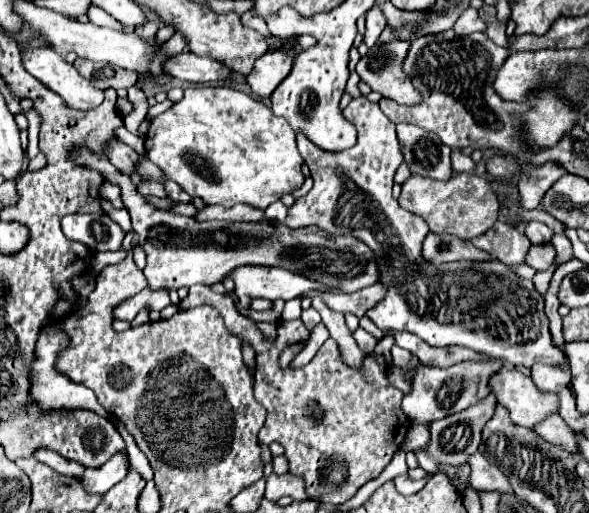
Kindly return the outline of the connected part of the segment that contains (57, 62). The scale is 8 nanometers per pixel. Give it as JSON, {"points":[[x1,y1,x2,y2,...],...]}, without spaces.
{"points":[[30,47,26,51,22,51,22,63,26,67,26,71,30,75,34,75,38,81,42,81,48,89,52,89,54,93,58,93,64,103,72,109,82,109,82,111,88,111,88,109,94,109,98,107,102,101,104,101,104,91,94,87,88,79,84,79,74,65,66,63,62,55,58,55,52,47]]}

